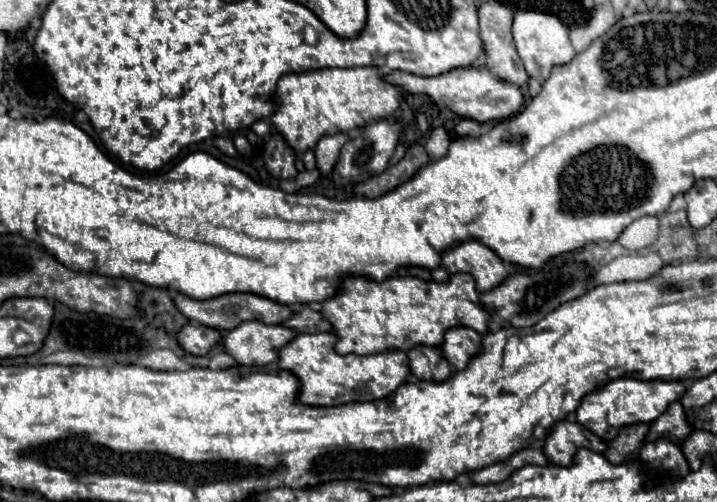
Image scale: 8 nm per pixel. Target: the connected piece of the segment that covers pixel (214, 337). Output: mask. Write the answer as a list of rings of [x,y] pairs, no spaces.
[[[184,325],[184,329],[180,329],[180,333],[176,335],[180,347],[190,353],[190,355],[206,355],[216,341],[220,339],[220,331],[204,327],[204,325]]]

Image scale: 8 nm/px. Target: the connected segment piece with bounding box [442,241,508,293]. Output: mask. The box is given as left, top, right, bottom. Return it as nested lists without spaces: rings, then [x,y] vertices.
[[[466,241],[442,255],[442,265],[448,273],[468,273],[476,281],[476,291],[486,293],[508,277],[500,257],[478,241]]]

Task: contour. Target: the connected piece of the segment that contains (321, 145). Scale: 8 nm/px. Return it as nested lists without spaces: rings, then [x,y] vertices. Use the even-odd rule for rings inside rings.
[[[334,135],[334,137],[322,137],[314,149],[316,155],[316,167],[320,175],[328,177],[338,161],[342,145],[350,139],[350,135]]]

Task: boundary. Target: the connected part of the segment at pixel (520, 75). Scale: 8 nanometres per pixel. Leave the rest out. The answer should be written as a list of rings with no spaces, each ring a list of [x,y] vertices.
[[[486,1],[478,7],[480,37],[486,47],[486,67],[500,79],[514,85],[528,83],[528,73],[518,57],[510,33],[512,11],[496,1]]]

